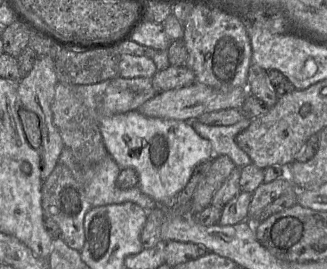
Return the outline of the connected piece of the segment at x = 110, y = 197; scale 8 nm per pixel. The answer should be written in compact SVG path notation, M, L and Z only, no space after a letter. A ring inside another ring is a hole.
M69 149L62 150L60 159L83 184L87 200L92 207L133 202L150 211L157 206L157 203L137 186L128 189L120 189L117 186L116 181L121 168L110 154L94 168L85 169L85 176L84 169L74 159Z

